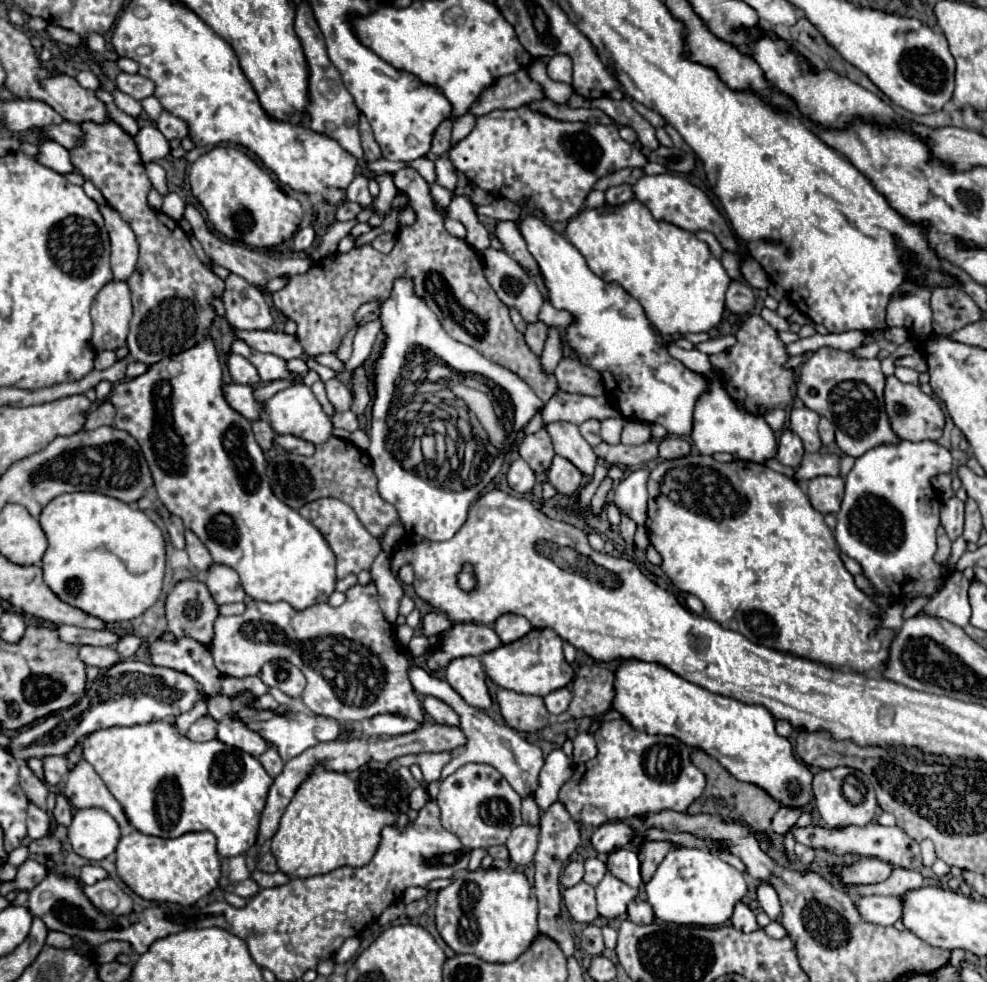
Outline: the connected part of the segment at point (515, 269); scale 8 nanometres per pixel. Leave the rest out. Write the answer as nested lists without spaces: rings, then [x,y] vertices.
[[[486,248],[482,252],[486,280],[498,294],[498,298],[510,308],[518,308],[524,322],[536,322],[538,310],[544,302],[534,278],[506,252]]]

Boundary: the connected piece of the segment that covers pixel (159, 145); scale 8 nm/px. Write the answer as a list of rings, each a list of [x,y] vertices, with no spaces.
[[[154,126],[140,128],[140,132],[134,140],[138,144],[138,150],[140,150],[140,156],[144,162],[154,162],[154,160],[170,154],[170,140],[166,136],[162,136],[162,132]]]

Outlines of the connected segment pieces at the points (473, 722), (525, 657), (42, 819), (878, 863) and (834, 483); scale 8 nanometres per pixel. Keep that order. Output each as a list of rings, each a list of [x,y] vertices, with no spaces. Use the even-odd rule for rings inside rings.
[[[414,636],[409,644],[406,646],[408,656],[410,656],[410,670],[408,670],[408,678],[414,686],[414,690],[422,696],[434,696],[442,702],[446,702],[458,716],[460,716],[460,728],[466,732],[468,736],[468,742],[464,748],[460,750],[454,750],[450,752],[452,754],[452,762],[442,770],[442,780],[446,776],[450,776],[452,772],[456,772],[462,764],[468,764],[468,762],[484,762],[484,764],[490,764],[494,766],[506,780],[508,784],[520,794],[520,796],[528,796],[528,794],[534,794],[534,788],[538,788],[538,772],[544,764],[544,756],[542,756],[542,750],[530,742],[526,742],[516,730],[508,728],[508,726],[500,726],[496,724],[490,716],[486,716],[482,710],[466,704],[452,688],[446,680],[434,676],[432,672],[420,668],[416,662],[414,662],[414,656],[422,656],[428,652],[428,638],[424,636]]]
[[[550,628],[532,630],[516,642],[502,644],[496,650],[484,652],[480,656],[480,660],[484,664],[486,676],[494,684],[498,684],[500,688],[518,692],[518,694],[546,696],[546,692],[554,692],[554,688],[566,686],[574,676],[572,666],[566,664],[566,660],[562,656],[562,638]]]
[[[30,804],[28,806],[28,838],[40,840],[48,836],[48,832],[50,832],[50,816],[38,806]]]
[[[860,858],[848,866],[842,866],[838,878],[846,886],[856,884],[878,884],[892,874],[892,866],[878,858]]]
[[[818,476],[808,482],[808,496],[812,506],[822,514],[836,514],[844,496],[844,478]]]

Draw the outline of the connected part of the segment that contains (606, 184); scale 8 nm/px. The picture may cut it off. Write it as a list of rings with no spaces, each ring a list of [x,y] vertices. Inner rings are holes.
[[[622,168],[618,172],[612,172],[610,176],[604,176],[602,180],[598,180],[598,184],[594,184],[594,190],[606,192],[610,186],[620,186],[620,184],[636,184],[638,178],[642,178],[642,170],[640,168]]]

